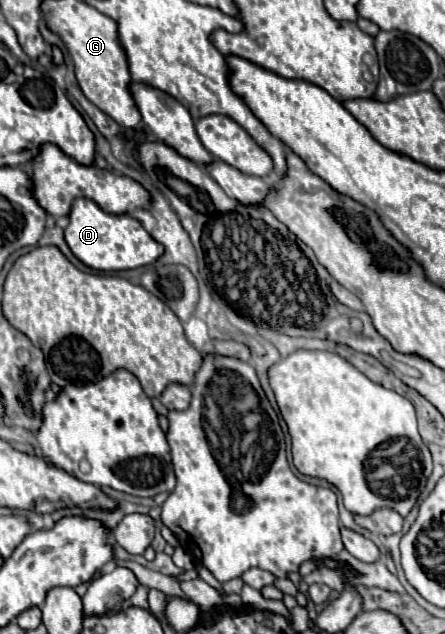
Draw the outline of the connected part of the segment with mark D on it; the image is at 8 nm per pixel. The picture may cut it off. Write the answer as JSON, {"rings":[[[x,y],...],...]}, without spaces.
{"rings":[[[76,199],[72,203],[72,211],[68,215],[70,223],[64,231],[66,243],[72,253],[88,267],[96,271],[122,271],[136,269],[148,263],[154,263],[162,253],[162,245],[150,237],[150,233],[130,215],[112,215],[104,213],[90,199]]]}

